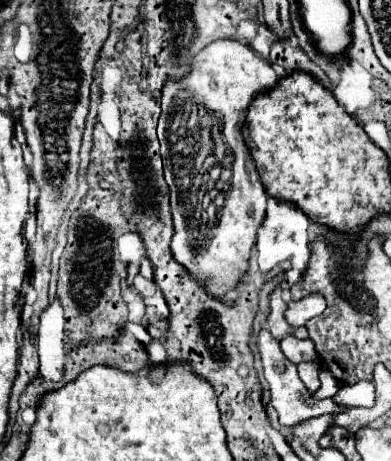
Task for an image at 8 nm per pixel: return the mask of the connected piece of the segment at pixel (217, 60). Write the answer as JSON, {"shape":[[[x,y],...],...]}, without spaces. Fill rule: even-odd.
{"shape":[[[217,39],[213,43],[209,43],[205,49],[201,49],[193,59],[191,59],[191,69],[181,77],[181,79],[167,79],[161,91],[161,117],[159,117],[159,127],[157,127],[157,137],[161,143],[161,155],[163,155],[163,167],[165,167],[165,181],[171,189],[171,211],[173,211],[173,223],[175,223],[175,235],[171,241],[171,251],[173,257],[185,267],[189,269],[189,273],[193,273],[211,295],[217,295],[219,299],[225,299],[225,293],[229,289],[235,287],[235,283],[241,279],[241,275],[247,271],[247,259],[251,257],[251,249],[255,245],[257,239],[257,229],[265,217],[265,187],[259,179],[255,161],[251,159],[251,151],[247,149],[245,141],[243,141],[243,123],[245,123],[245,115],[247,115],[247,107],[253,101],[253,97],[259,91],[267,91],[271,89],[275,83],[279,81],[273,65],[261,55],[257,53],[253,47],[243,45],[235,39]]]}

